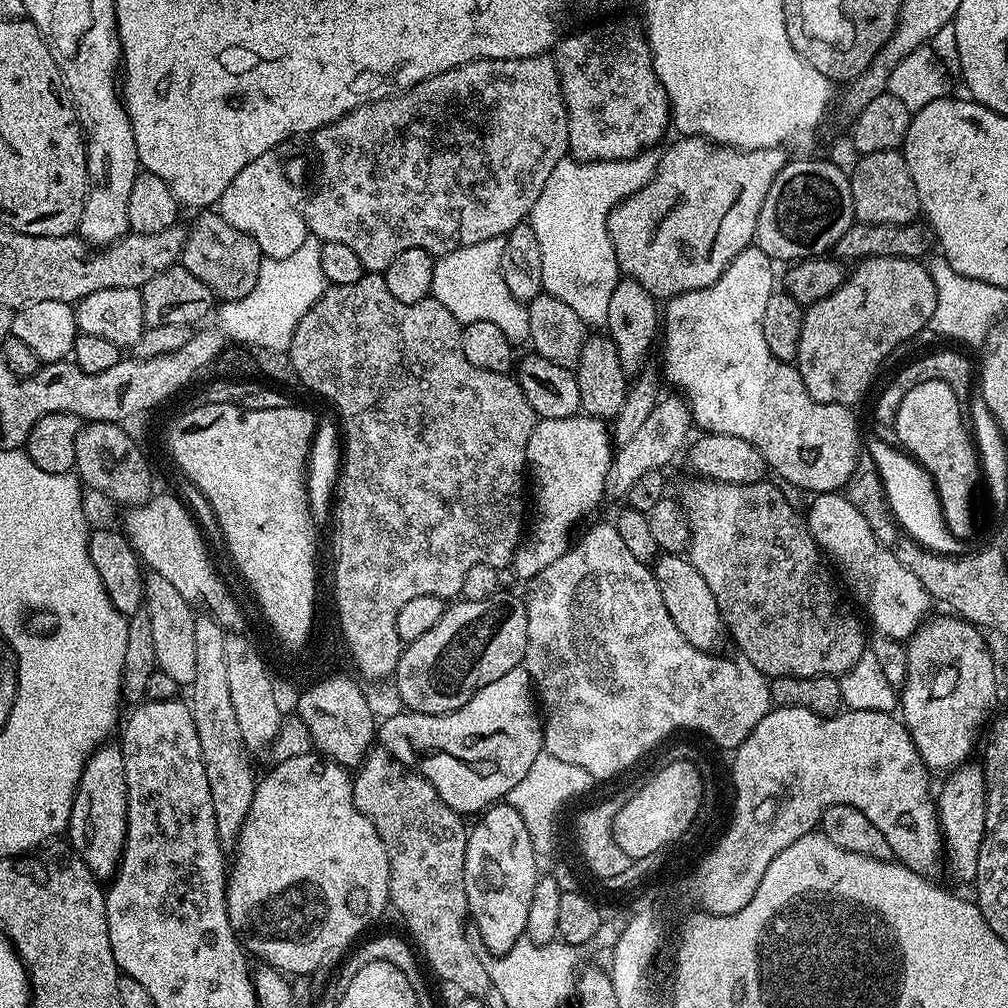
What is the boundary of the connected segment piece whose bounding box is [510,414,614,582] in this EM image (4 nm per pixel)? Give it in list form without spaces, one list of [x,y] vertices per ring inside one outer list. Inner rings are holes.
[[[577,414],[566,418],[540,420],[534,426],[528,443],[528,468],[531,487],[532,484],[536,487],[536,512],[540,517],[537,518],[532,533],[530,528],[526,539],[516,547],[516,553],[512,555],[510,572],[513,572],[521,582],[527,582],[542,574],[542,570],[550,566],[550,562],[558,562],[558,558],[568,552],[570,541],[573,539],[572,527],[587,512],[594,511],[599,506],[600,499],[605,499],[605,488],[608,473],[612,471],[613,457],[614,445],[609,425],[598,417]]]

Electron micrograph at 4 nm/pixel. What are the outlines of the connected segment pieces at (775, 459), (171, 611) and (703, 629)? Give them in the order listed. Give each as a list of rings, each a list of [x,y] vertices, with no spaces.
[[[749,246],[726,266],[718,282],[671,297],[662,308],[662,376],[667,383],[669,380],[674,387],[681,388],[697,429],[734,435],[752,443],[765,458],[767,467],[785,480],[785,485],[793,484],[807,494],[835,492],[843,489],[857,471],[856,455],[862,452],[860,432],[851,407],[823,404],[810,398],[797,368],[770,354],[770,346],[766,346],[762,334],[762,314],[766,314],[766,302],[770,302],[774,291],[772,268],[774,262],[761,248]]]
[[[156,573],[145,577],[144,607],[150,614],[157,669],[172,678],[178,686],[190,686],[194,680],[195,613],[188,600],[166,578]]]
[[[660,554],[655,557],[651,569],[658,582],[658,590],[662,590],[662,602],[666,602],[666,610],[670,610],[670,618],[674,618],[674,626],[678,626],[682,638],[704,652],[723,649],[720,647],[724,640],[726,644],[726,629],[718,602],[714,602],[714,594],[710,586],[706,586],[706,578],[698,574],[691,559],[684,554]]]

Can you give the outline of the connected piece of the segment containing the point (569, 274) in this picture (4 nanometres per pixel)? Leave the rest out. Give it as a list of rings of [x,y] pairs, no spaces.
[[[649,150],[633,160],[593,160],[580,161],[565,156],[555,166],[547,179],[542,194],[529,213],[529,223],[541,239],[543,246],[544,286],[551,295],[557,295],[585,322],[585,325],[607,323],[610,297],[620,279],[617,256],[614,254],[613,242],[609,238],[609,214],[626,197],[642,190],[656,173],[658,156]]]

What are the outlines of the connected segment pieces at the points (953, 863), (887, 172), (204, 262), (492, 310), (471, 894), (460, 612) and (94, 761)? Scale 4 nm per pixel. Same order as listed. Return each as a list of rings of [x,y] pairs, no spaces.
[[[965,762],[959,764],[956,768],[951,769],[943,777],[944,785],[940,788],[940,793],[937,796],[934,796],[934,807],[936,809],[936,818],[940,821],[940,835],[942,837],[942,852],[946,857],[946,864],[948,860],[948,868],[952,871],[952,876],[956,880],[968,880],[968,882],[975,881],[976,871],[978,870],[978,850],[982,846],[982,838],[984,837],[984,830],[986,828],[986,798],[988,795],[986,794],[986,786],[984,785],[984,770],[983,767],[979,763],[971,764],[972,762]]]
[[[891,148],[881,152],[866,152],[859,157],[856,169],[851,169],[852,201],[856,220],[861,224],[910,224],[921,215],[918,190],[904,161],[903,151]]]
[[[204,210],[197,216],[200,217],[193,222],[192,228],[187,229],[188,237],[179,263],[186,270],[190,270],[190,274],[194,274],[198,282],[208,287],[217,301],[246,298],[246,294],[254,290],[254,282],[258,282],[262,259],[258,242],[250,238],[250,234],[238,230],[238,226],[230,226],[230,222],[226,222],[226,218],[222,218],[219,211]]]
[[[503,239],[487,240],[439,257],[436,260],[431,295],[442,302],[442,306],[446,306],[446,310],[450,310],[450,314],[454,314],[461,325],[479,320],[494,322],[494,326],[506,334],[510,343],[520,346],[520,343],[528,340],[530,318],[527,307],[514,298],[504,281],[504,246]]]
[[[497,802],[477,820],[468,833],[464,863],[468,915],[480,931],[479,943],[499,958],[526,933],[526,914],[530,914],[530,897],[538,879],[538,857],[530,842],[530,830],[514,806]]]
[[[505,590],[484,601],[468,601],[461,599],[460,604],[445,607],[442,618],[422,634],[413,644],[401,651],[400,661],[394,673],[396,692],[405,709],[410,712],[421,712],[431,716],[444,716],[447,712],[456,712],[482,686],[490,686],[490,682],[498,682],[510,670],[521,667],[524,663],[524,651],[528,645],[528,606],[523,599],[511,596]]]
[[[108,742],[96,749],[82,770],[78,790],[70,810],[66,837],[71,851],[92,871],[97,880],[104,882],[115,876],[128,837],[128,791],[124,781],[124,759],[119,747]]]

